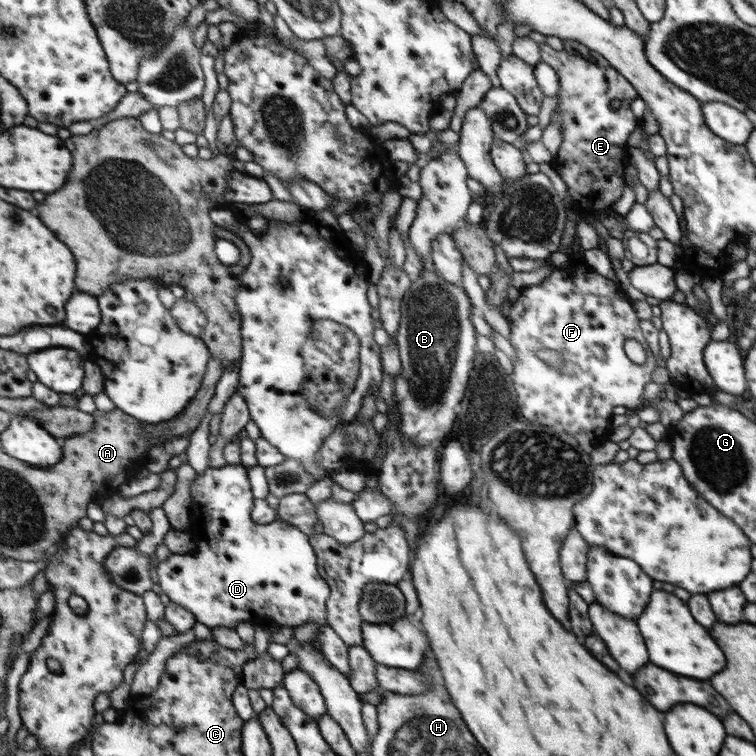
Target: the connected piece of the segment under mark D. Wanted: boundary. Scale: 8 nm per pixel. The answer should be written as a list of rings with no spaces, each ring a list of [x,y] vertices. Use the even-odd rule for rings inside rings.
[[[229,466],[219,468],[207,467],[201,475],[196,475],[190,482],[190,530],[198,530],[203,536],[203,542],[208,544],[215,558],[209,560],[183,560],[183,558],[165,558],[158,562],[154,572],[155,582],[161,587],[170,602],[181,606],[191,613],[196,622],[207,626],[235,628],[243,621],[257,620],[264,616],[279,627],[298,627],[313,623],[317,629],[316,637],[309,641],[312,647],[320,650],[319,632],[326,626],[325,602],[329,588],[317,573],[315,553],[309,544],[308,536],[294,526],[286,526],[281,522],[274,524],[259,524],[251,517],[251,504],[254,503],[247,482],[245,468]]]

